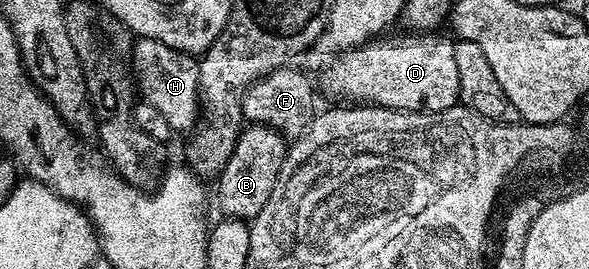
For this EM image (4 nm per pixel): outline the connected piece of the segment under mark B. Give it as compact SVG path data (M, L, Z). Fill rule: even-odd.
M253 123L242 132L231 159L216 182L217 201L226 218L252 219L259 215L259 211L263 211L267 199L271 199L271 191L275 191L286 152L286 138L269 125Z

